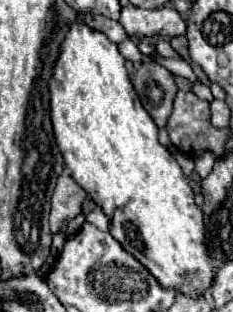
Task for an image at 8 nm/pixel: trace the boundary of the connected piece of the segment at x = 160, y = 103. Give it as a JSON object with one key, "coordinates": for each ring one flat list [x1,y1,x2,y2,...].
{"coordinates":[[143,63,135,73,133,87,145,111,153,117,155,125,163,129,171,115,173,97,177,93,177,85,171,73,157,63]]}

